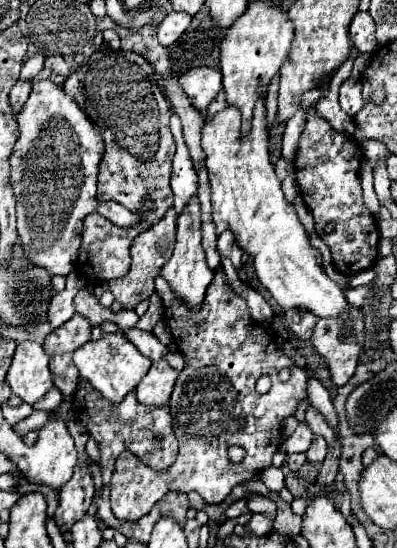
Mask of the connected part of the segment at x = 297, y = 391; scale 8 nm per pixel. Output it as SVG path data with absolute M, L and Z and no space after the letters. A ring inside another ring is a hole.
M222 271L214 275L214 281L210 283L206 291L206 299L202 303L202 309L198 313L190 311L184 303L176 299L176 295L170 291L168 283L162 277L156 277L156 291L160 293L164 301L164 319L168 327L172 327L172 339L176 347L180 349L186 365L180 371L172 397L170 397L170 415L172 415L172 427L176 433L176 439L180 443L178 459L174 461L172 467L166 471L152 471L150 467L144 467L136 455L130 455L130 451L122 451L122 455L114 463L114 473L110 479L110 503L112 511L118 519L132 521L140 519L144 511L150 511L154 503L166 495L168 491L182 491L190 493L196 491L206 503L222 503L234 485L240 481L250 481L256 475L260 475L268 465L272 465L272 455L280 449L280 437L282 433L278 427L282 427L282 421L290 417L300 401L306 399L306 379L308 373L300 367L294 365L294 361L286 355L280 355L276 349L274 335L270 333L270 327L258 325L250 321L248 307L246 303L230 289L226 277ZM282 369L290 369L290 379L280 381L278 373ZM258 371L274 371L272 377L272 387L268 393L260 395L256 393L256 381L258 381ZM240 417L244 417L244 425L240 425ZM236 443L246 451L244 459L240 463L232 463L228 457L228 445Z

